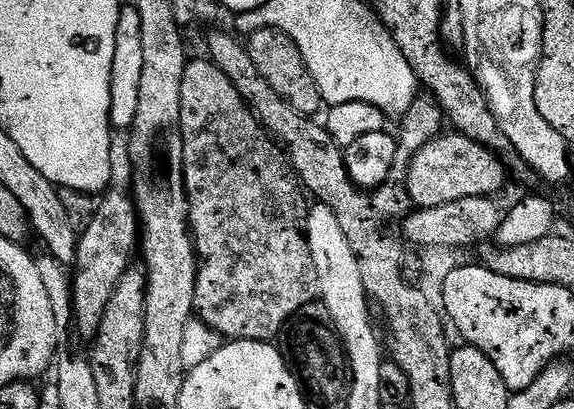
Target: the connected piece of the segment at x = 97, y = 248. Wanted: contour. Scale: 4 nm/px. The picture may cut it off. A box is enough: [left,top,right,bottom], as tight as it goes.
[72,189,140,341]

